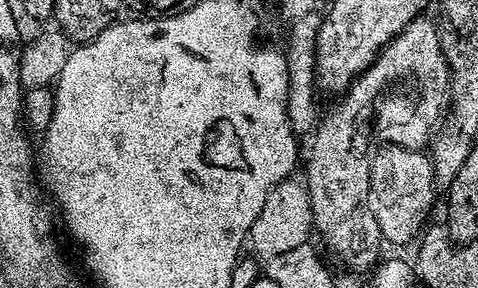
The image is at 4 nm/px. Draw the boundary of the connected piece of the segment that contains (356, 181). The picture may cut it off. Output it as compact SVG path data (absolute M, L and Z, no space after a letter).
M421 16L412 21L398 36L394 36L390 44L384 46L378 57L344 91L337 101L341 102L325 118L323 115L319 119L310 138L312 147L308 150L308 178L306 177L312 205L312 220L315 233L324 237L325 244L346 265L368 272L377 265L381 257L379 254L382 239L378 220L372 215L368 201L370 168L374 155L372 141L381 138L379 141L384 144L399 144L410 150L423 151L433 137L434 127L441 121L440 109L443 106L445 109L449 90L450 75L442 52L437 23L435 21L432 23L428 16Z

